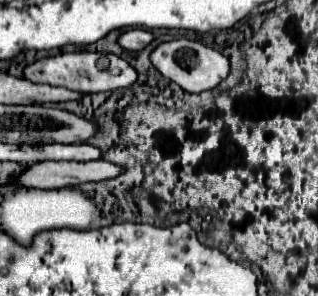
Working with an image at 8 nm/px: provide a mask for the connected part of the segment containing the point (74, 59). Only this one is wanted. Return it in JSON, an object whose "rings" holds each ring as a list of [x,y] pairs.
{"rings":[[[64,52],[64,54],[58,54],[58,56],[42,58],[34,64],[30,64],[30,66],[26,66],[24,68],[24,78],[30,80],[30,82],[62,86],[62,88],[68,88],[68,90],[84,92],[84,94],[118,90],[118,88],[126,88],[126,86],[136,82],[136,70],[126,60],[122,60],[114,54],[106,54],[106,58],[108,58],[108,68],[100,70],[98,68],[98,60],[100,60],[98,52]]]}

